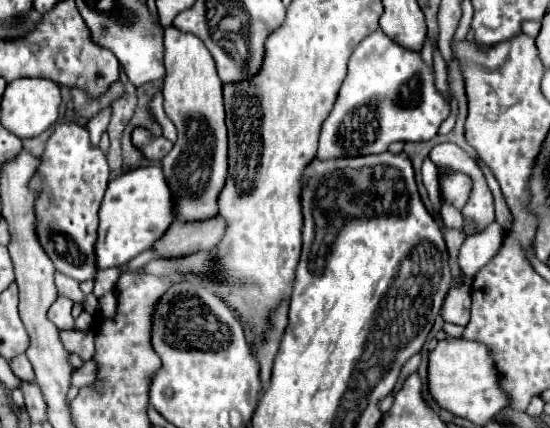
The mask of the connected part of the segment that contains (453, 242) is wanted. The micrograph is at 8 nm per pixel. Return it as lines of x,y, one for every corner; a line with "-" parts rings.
444,228
444,238
446,238
446,246
448,246
448,252
450,252
450,268
452,268
452,276
454,276
454,282
452,286
458,286
460,282
456,280
458,276
458,260
456,260
456,254
458,254
458,248
462,246
464,242
464,234
460,230
450,230
450,228

